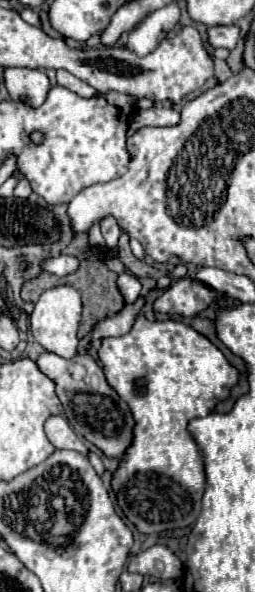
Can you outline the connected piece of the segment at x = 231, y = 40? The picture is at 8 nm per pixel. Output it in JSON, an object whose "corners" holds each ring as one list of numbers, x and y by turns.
{"corners":[[231,24,231,26,213,26,207,30,209,34,209,44,213,48,227,48,227,50,233,50,237,46,237,40,239,40,239,26]]}

